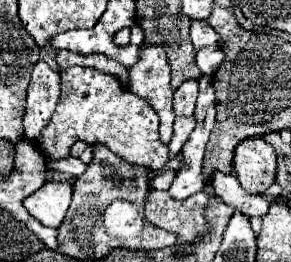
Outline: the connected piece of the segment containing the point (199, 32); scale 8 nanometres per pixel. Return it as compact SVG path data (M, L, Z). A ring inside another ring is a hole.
M194 21L192 23L190 39L192 39L192 43L194 43L196 49L202 49L202 47L208 47L208 45L216 45L218 43L216 31L206 21Z

